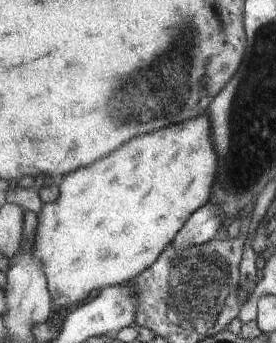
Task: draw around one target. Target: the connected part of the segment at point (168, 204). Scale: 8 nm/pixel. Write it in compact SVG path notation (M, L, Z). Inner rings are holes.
M205 115L205 117L195 117L193 121L183 121L179 125L169 125L165 129L145 133L141 137L133 137L133 141L125 141L125 145L121 145L121 149L115 149L113 153L96 159L92 164L74 169L58 179L56 185L59 189L59 196L51 203L44 203L41 210L36 213L36 234L34 235L33 243L30 245L34 256L39 258L45 277L48 278L48 288L49 293L52 294L54 313L57 315L65 307L87 299L87 295L92 294L92 291L99 292L101 288L125 284L143 272L148 265L151 265L160 256L163 249L171 244L173 236L180 231L188 217L197 208L209 201L208 197L210 196L212 181L216 173L216 159L215 151L211 147L211 139L209 139L209 119Z

